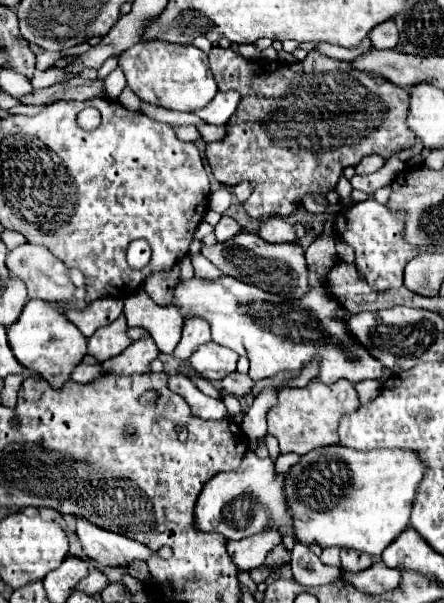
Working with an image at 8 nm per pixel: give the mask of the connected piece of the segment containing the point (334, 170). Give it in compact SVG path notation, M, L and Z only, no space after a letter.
M216 46L208 52L208 60L214 80L218 82L218 90L236 90L240 94L240 104L230 122L224 124L226 136L220 142L206 144L206 160L214 178L224 186L236 186L242 180L250 180L254 184L252 196L244 202L244 210L252 218L266 220L270 216L294 214L300 210L306 194L326 196L328 190L336 188L336 182L344 174L346 166L356 166L364 156L370 154L378 154L388 160L374 174L354 176L350 184L356 190L374 194L378 188L392 184L396 174L404 170L406 164L394 152L408 150L416 140L414 132L406 126L408 92L404 88L398 88L384 78L362 74L360 70L354 70L350 62L328 58L316 50L310 52L302 62L276 64L276 60L272 62L262 58L244 60L238 52Z

